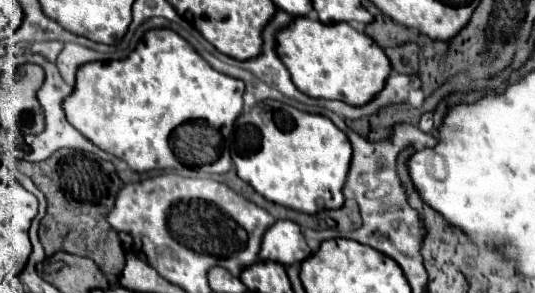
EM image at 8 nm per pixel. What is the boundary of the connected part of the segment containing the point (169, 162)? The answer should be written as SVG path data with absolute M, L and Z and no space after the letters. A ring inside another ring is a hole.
M151 29L143 35L143 39L137 43L137 47L133 49L133 53L127 57L127 59L121 59L121 61L91 61L91 63L83 63L77 71L77 83L75 83L75 89L71 91L69 97L65 97L63 101L63 111L69 119L69 123L79 129L89 141L93 141L99 149L107 151L107 153L113 153L117 155L119 159L127 161L127 165L133 169L133 171L151 171L151 169L167 169L167 167L173 167L173 169L181 169L183 167L193 167L193 169L201 169L207 165L207 171L209 173L227 173L231 169L231 155L227 153L227 149L223 147L217 147L217 145L225 145L225 137L229 137L231 129L233 129L233 123L235 119L241 115L243 111L243 81L241 79L235 79L235 77L229 77L229 75L223 75L219 71L215 71L183 37L179 37L175 31L171 29Z

